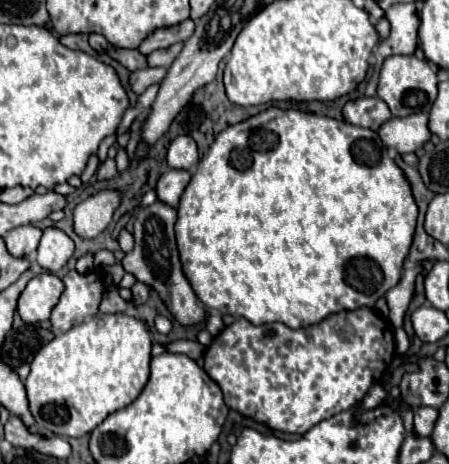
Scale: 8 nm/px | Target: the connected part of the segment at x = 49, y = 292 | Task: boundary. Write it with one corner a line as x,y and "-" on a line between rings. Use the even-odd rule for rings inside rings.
40,273
34,277
18,299
18,313
26,323
38,323
50,319
50,311
62,295
62,279
52,273

